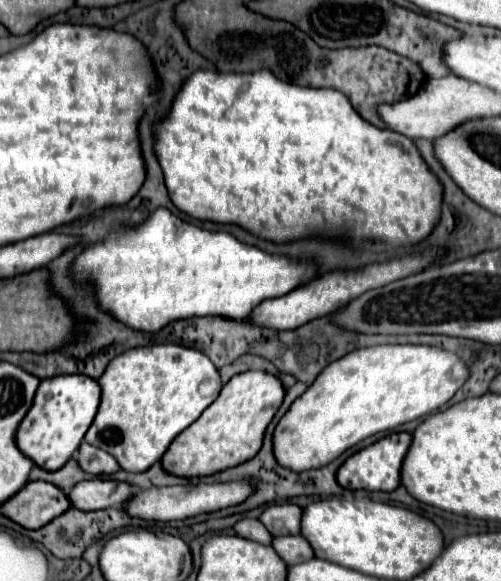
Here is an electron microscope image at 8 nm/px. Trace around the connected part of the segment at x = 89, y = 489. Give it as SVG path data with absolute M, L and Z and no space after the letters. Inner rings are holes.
M83 480L71 492L69 500L79 510L103 510L103 508L121 508L131 500L133 488L127 482L117 480Z

